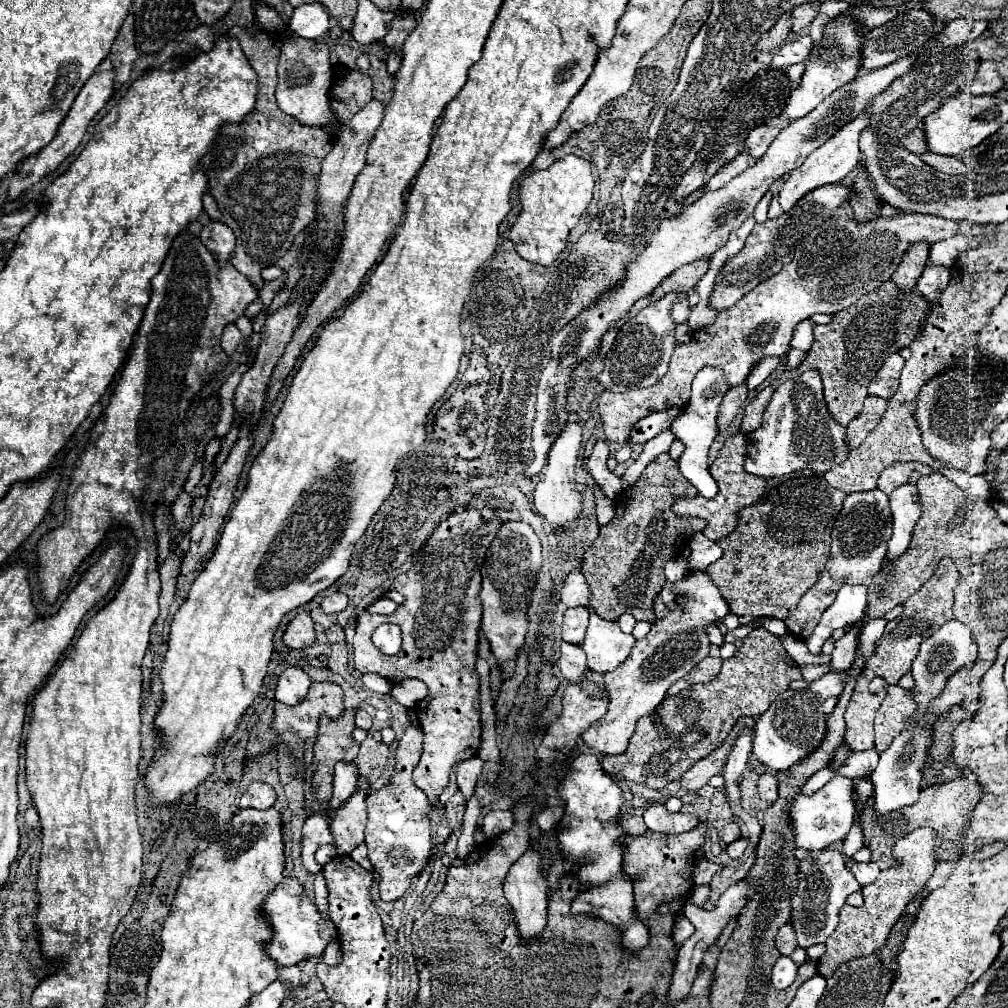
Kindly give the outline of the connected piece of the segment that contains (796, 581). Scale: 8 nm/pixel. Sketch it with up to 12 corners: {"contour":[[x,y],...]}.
{"contour":[[792,478],[704,570],[740,624],[818,580],[846,492]]}

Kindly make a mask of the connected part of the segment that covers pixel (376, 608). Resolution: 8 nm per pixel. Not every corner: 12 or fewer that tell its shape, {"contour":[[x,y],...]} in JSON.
{"contour":[[380,598],[366,610],[370,614],[392,614],[396,602]]}

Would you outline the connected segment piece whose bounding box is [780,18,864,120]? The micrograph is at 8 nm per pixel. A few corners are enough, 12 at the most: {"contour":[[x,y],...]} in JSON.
{"contour":[[850,18],[826,24],[782,118],[806,116],[856,78],[858,34]]}

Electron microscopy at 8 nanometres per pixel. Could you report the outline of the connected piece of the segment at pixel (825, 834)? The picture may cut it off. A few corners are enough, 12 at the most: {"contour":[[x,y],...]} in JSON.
{"contour":[[852,780],[798,794],[796,846],[824,850],[854,822]]}

